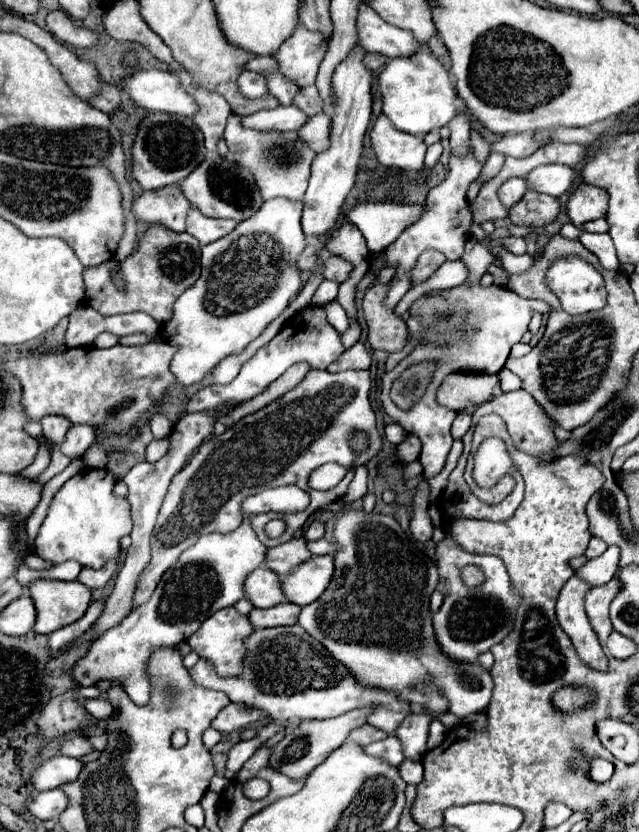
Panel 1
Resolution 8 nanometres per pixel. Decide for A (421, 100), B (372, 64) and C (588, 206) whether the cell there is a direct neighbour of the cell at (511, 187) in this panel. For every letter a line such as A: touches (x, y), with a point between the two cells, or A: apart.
A: apart
B: apart
C: apart

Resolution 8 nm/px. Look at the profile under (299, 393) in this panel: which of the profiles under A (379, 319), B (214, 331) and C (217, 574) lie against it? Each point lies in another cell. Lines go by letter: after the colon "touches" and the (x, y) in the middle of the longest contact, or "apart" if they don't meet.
A: apart
B: apart
C: touches (181, 554)

